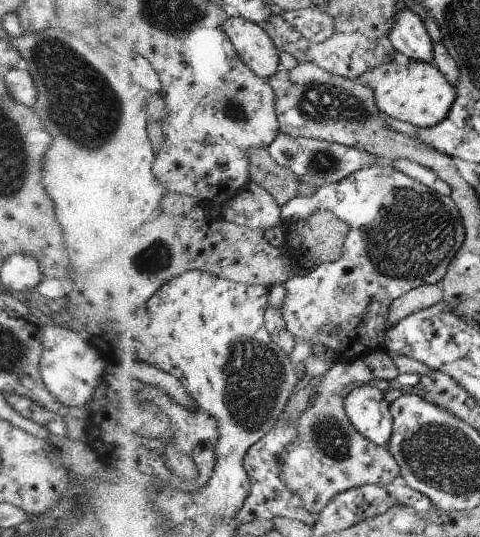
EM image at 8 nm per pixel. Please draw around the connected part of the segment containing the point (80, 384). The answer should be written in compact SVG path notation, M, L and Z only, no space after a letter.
M43 325L43 354L39 361L39 370L45 387L65 406L79 408L88 403L95 392L99 377L104 373L102 351L96 351L90 343L86 343L78 333L64 325Z

